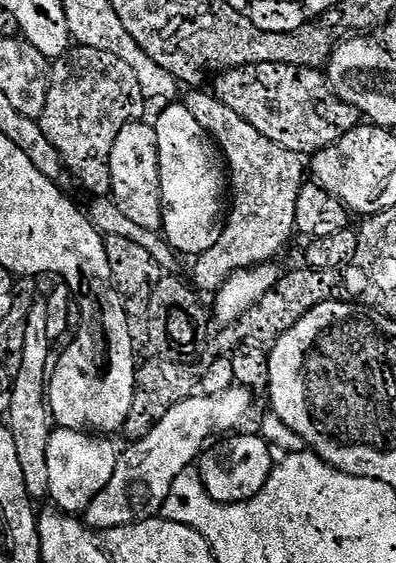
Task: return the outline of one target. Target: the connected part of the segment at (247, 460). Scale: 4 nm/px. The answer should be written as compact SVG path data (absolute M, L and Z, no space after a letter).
M236 435L214 442L199 459L201 479L216 503L246 503L248 499L254 499L267 485L275 466L272 449L259 436Z

